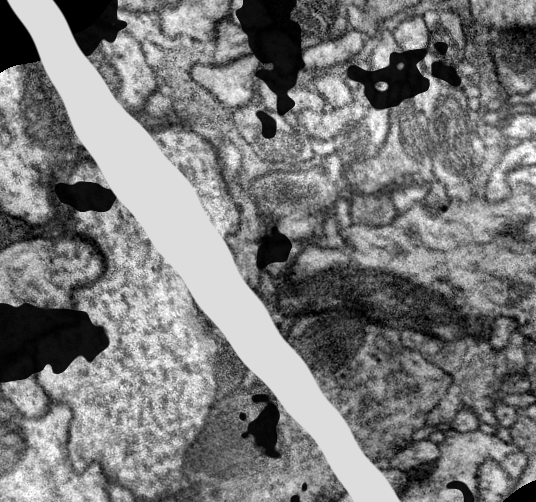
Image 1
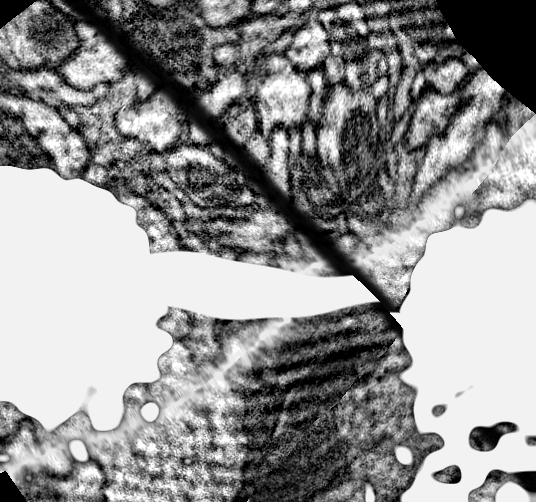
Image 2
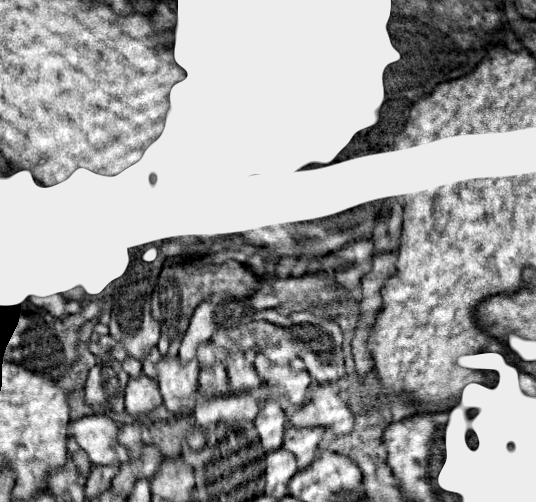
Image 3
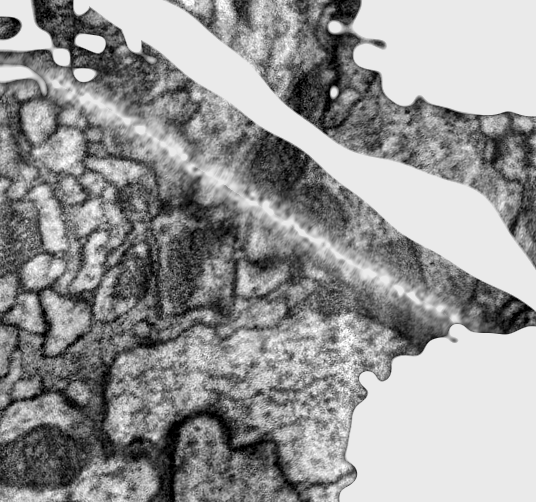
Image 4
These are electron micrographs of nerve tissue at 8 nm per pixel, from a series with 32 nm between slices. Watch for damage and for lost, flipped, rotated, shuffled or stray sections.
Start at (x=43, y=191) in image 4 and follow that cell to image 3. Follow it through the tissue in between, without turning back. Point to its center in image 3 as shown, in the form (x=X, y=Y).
(x=208, y=415)

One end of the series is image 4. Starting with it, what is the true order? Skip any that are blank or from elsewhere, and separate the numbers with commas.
4, 1, 2, 3

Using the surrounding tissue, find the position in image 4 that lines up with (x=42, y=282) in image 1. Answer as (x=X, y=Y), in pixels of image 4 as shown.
(x=222, y=482)

